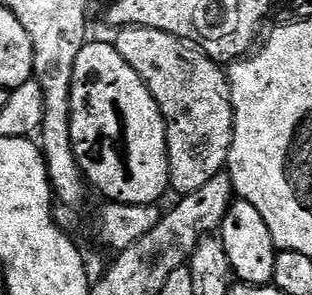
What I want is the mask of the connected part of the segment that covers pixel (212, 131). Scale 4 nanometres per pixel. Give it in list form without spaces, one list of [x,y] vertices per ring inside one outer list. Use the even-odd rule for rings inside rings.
[[[132,26],[121,28],[115,33],[114,43],[118,54],[134,66],[138,78],[144,80],[144,84],[155,98],[164,119],[164,129],[168,139],[168,182],[171,191],[177,197],[189,196],[210,178],[225,171],[230,146],[234,138],[234,110],[232,109],[232,91],[228,85],[227,71],[213,57],[204,55],[199,48],[180,40],[174,34],[166,34],[162,30]]]

